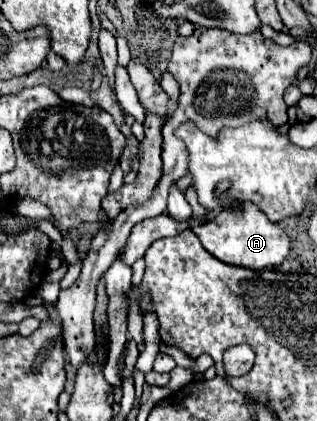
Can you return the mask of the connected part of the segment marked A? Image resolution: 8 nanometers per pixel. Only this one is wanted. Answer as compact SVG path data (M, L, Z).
M242 202L238 208L242 210L240 214L234 214L232 210L222 210L206 224L194 226L192 232L200 238L202 246L212 256L216 256L218 260L222 260L226 264L242 266L242 268L250 268L250 270L264 270L264 268L280 264L290 252L290 238L286 236L286 232L278 224L272 224L250 202Z

